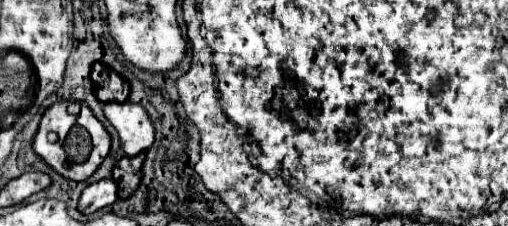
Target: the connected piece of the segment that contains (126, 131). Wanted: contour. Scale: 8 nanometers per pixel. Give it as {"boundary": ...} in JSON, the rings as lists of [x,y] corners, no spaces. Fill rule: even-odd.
{"boundary":[[[105,103],[105,117],[117,129],[121,149],[127,157],[135,157],[147,151],[155,141],[155,129],[145,109],[135,103]]]}

